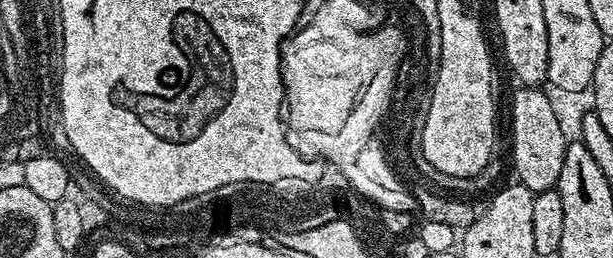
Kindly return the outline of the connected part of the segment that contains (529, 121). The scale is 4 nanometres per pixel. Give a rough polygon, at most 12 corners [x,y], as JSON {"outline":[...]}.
{"outline":[[539,88],[512,97],[512,165],[532,194],[553,188],[566,136]]}

